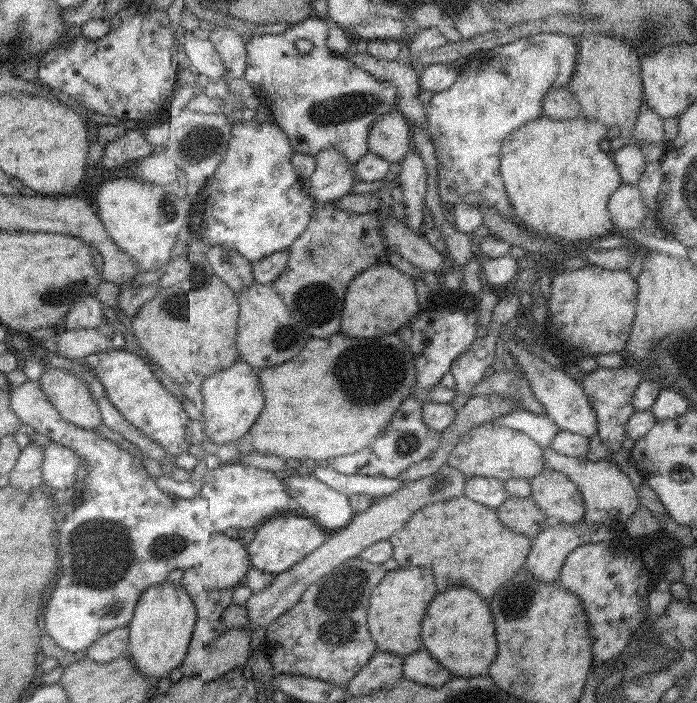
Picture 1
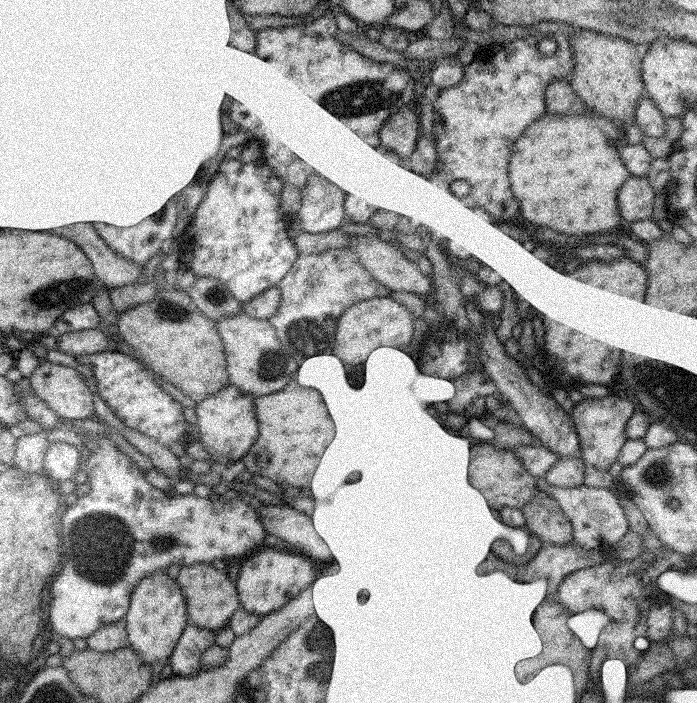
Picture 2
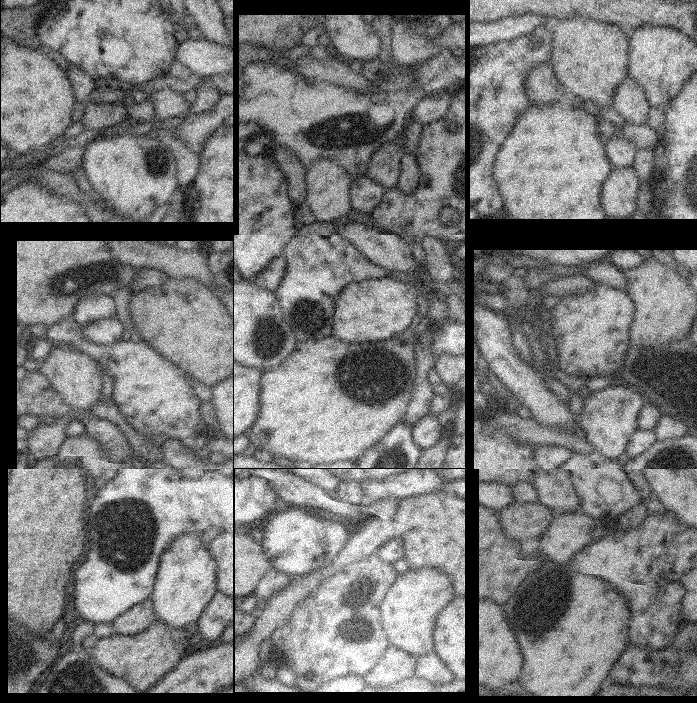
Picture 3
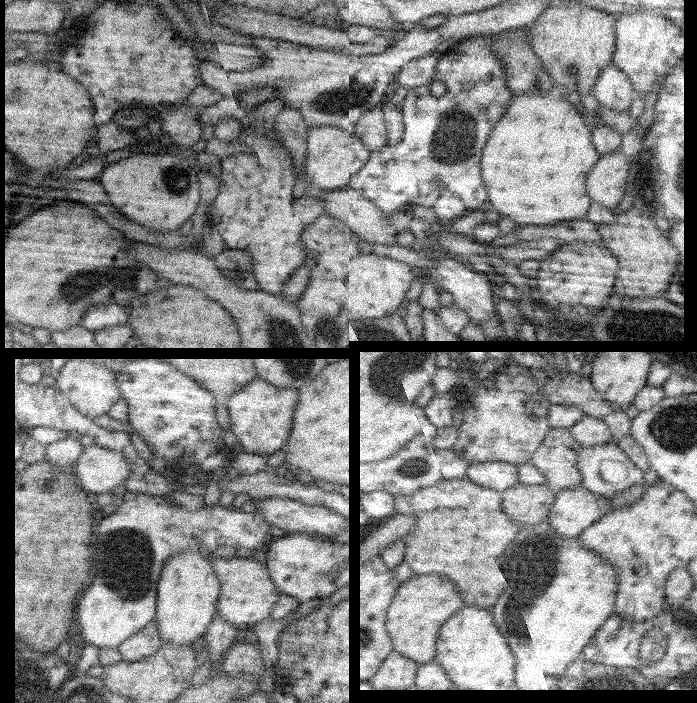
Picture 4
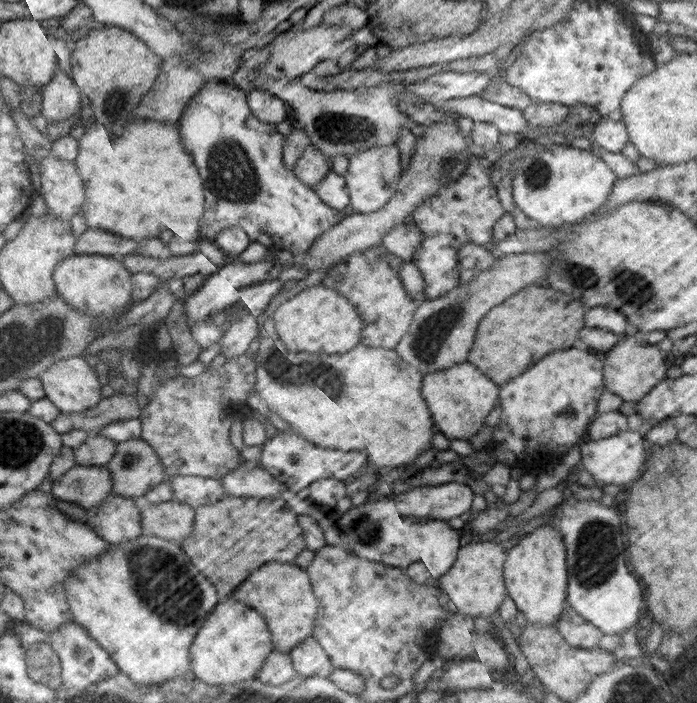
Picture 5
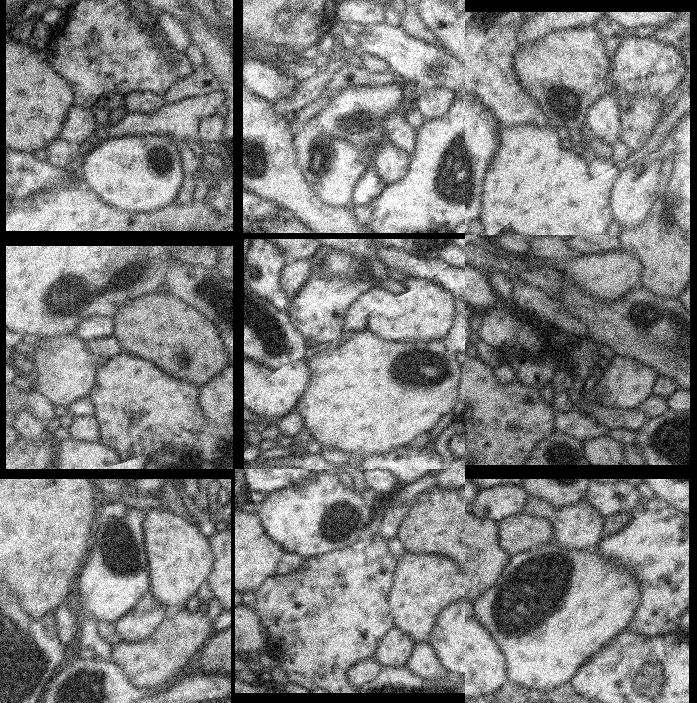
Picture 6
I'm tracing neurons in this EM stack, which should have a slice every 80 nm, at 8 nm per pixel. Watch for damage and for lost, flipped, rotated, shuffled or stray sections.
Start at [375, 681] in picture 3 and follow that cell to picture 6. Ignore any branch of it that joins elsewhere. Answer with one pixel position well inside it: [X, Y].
[394, 650]

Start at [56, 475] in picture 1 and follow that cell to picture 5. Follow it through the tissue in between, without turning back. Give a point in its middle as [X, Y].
[618, 460]

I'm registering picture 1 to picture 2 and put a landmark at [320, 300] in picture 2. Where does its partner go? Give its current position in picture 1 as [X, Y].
[331, 265]

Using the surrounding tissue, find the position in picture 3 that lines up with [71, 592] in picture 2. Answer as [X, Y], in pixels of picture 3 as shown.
[92, 579]

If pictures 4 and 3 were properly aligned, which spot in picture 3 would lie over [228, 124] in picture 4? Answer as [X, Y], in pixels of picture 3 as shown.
[208, 100]

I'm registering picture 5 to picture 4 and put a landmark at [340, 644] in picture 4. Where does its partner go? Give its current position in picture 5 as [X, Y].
[369, 614]

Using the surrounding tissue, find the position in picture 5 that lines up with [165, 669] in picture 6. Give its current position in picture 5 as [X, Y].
[549, 675]

